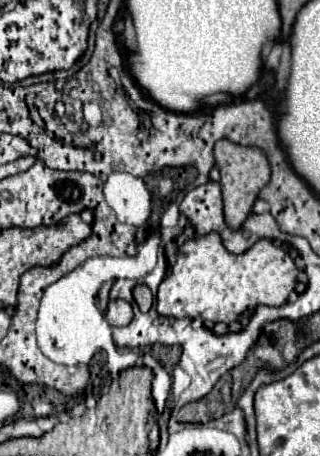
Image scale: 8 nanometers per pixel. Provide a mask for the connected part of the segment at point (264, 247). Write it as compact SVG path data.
M218 232L186 240L178 250L178 260L170 274L162 280L156 294L156 310L160 316L202 318L230 324L244 310L258 304L282 306L296 286L298 268L290 254L272 240L262 238L244 254L234 256L220 240Z

